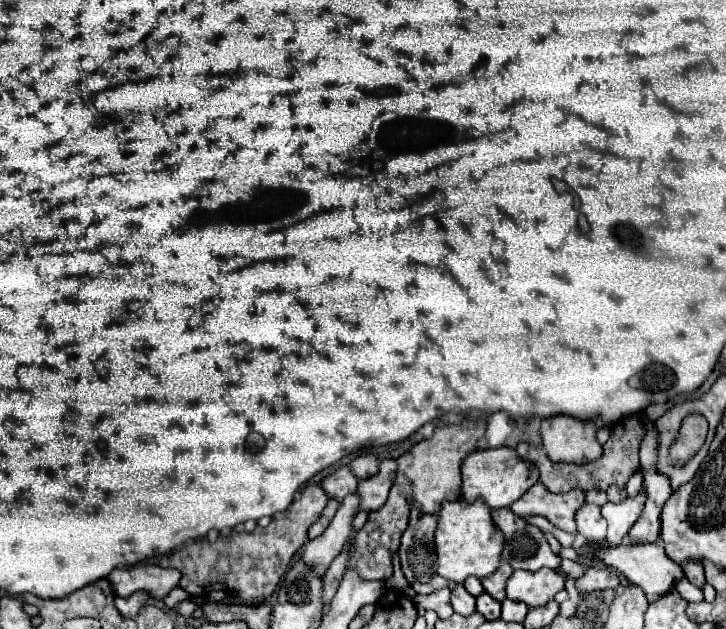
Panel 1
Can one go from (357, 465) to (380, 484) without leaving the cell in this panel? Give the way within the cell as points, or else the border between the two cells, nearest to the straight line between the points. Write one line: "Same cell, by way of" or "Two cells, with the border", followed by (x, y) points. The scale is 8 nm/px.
Two cells, with the border (359, 480), (364, 480), (368, 477), (373, 477), (379, 471), (380, 462)

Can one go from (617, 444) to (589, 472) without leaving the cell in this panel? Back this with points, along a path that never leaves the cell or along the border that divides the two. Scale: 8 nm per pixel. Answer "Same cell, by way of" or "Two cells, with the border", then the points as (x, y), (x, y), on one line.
Same cell, by way of (598, 465)

